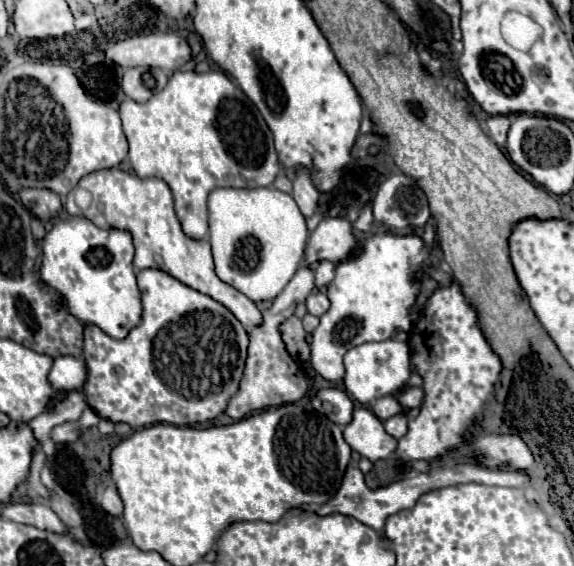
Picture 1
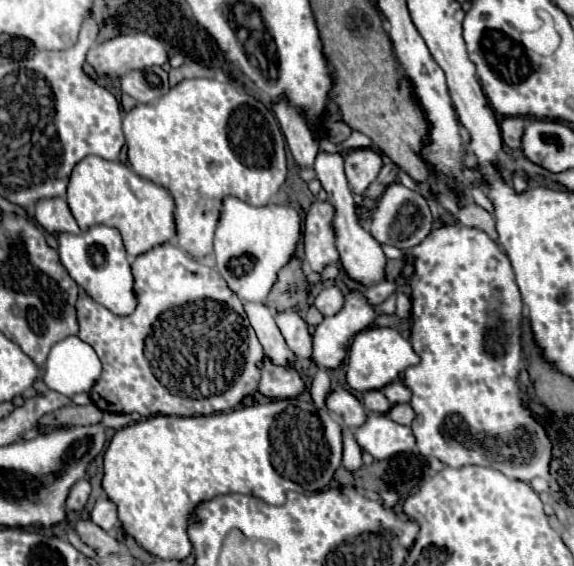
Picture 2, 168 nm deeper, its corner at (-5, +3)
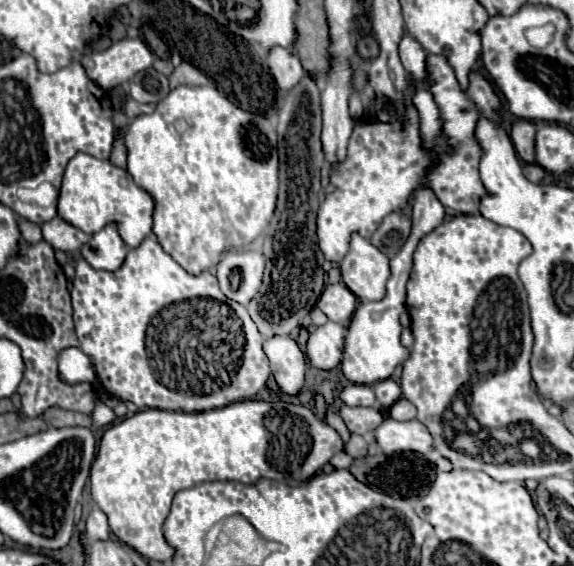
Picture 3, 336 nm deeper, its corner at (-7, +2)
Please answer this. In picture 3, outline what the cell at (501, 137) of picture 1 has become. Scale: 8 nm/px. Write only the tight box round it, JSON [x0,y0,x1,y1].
[510,120,536,164]

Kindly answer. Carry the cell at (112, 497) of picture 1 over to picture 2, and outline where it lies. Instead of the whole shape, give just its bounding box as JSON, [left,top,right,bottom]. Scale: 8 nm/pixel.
[90,497,118,531]

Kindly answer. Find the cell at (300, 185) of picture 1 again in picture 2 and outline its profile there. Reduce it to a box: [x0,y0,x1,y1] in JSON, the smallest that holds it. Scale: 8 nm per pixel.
[272,101,318,167]

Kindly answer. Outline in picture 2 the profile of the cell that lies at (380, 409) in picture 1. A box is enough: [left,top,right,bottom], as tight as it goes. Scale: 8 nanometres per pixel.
[362,391,390,413]

